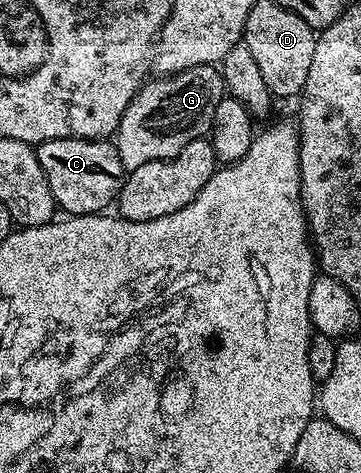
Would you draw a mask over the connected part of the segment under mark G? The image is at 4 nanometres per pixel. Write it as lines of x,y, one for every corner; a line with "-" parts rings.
204,64
177,72
173,76
153,78
137,89
115,133
117,153
126,170
156,160
172,160
187,142
210,135
215,106
226,95
225,81
214,65

